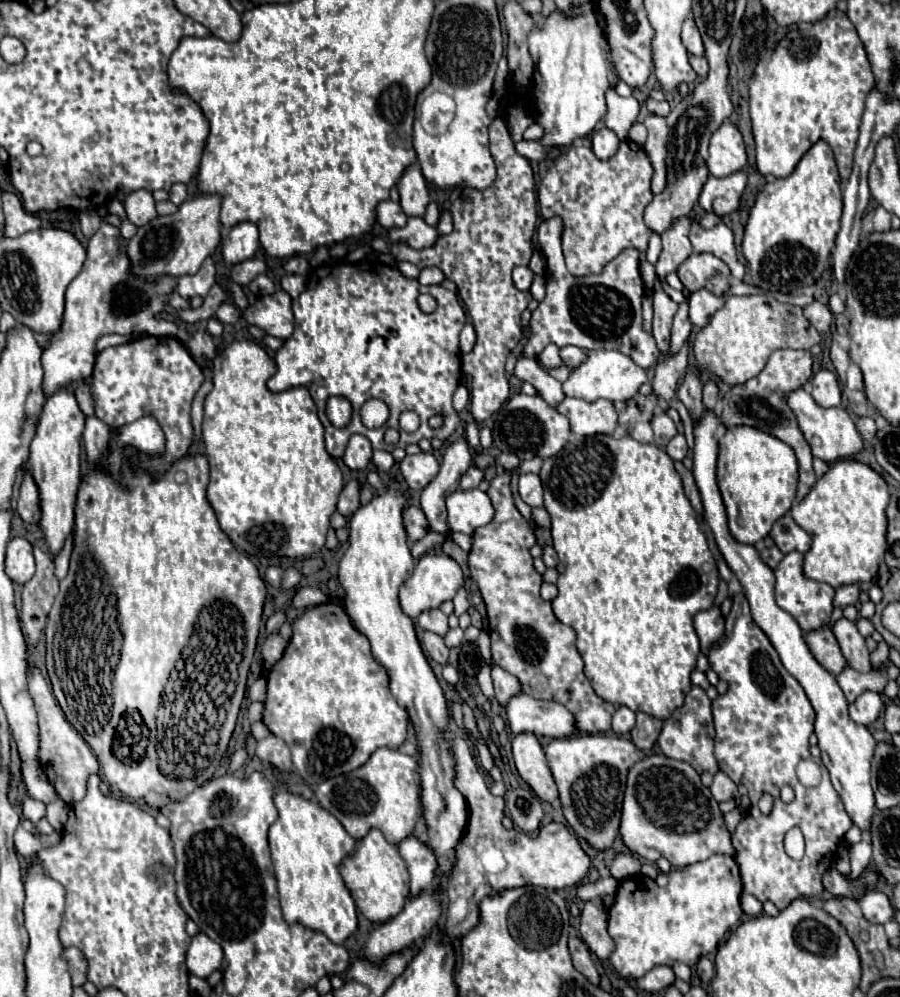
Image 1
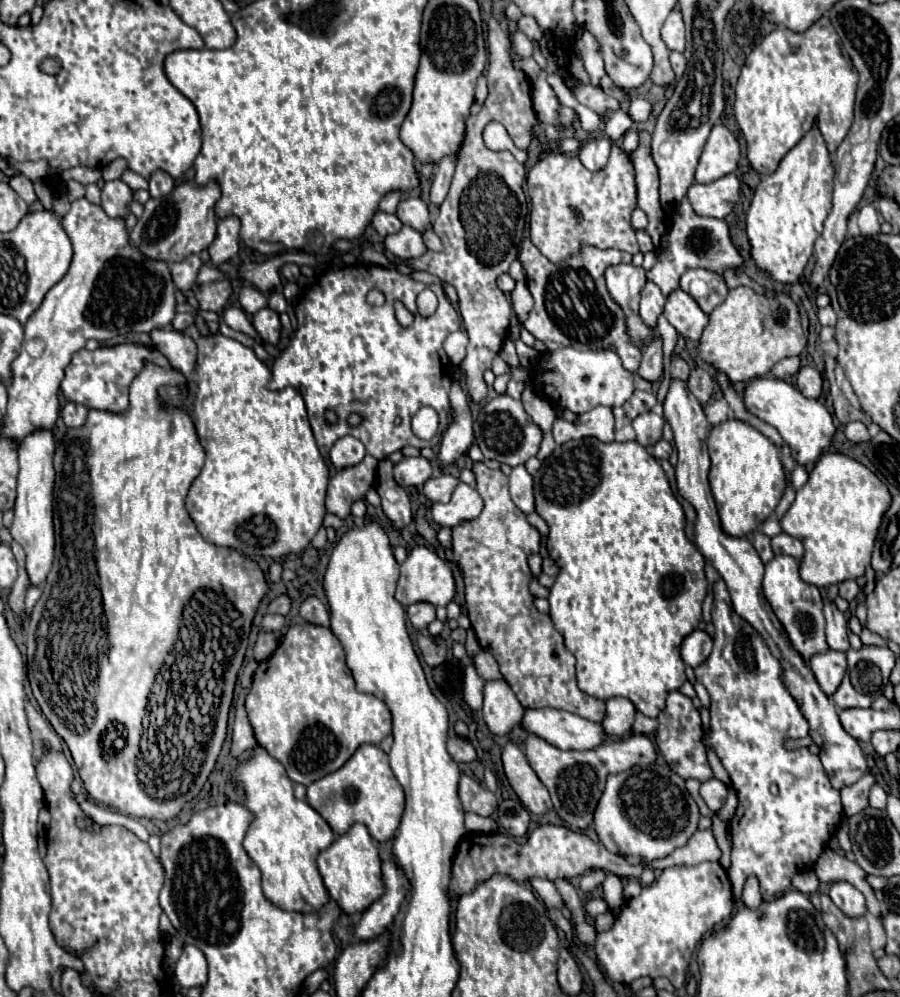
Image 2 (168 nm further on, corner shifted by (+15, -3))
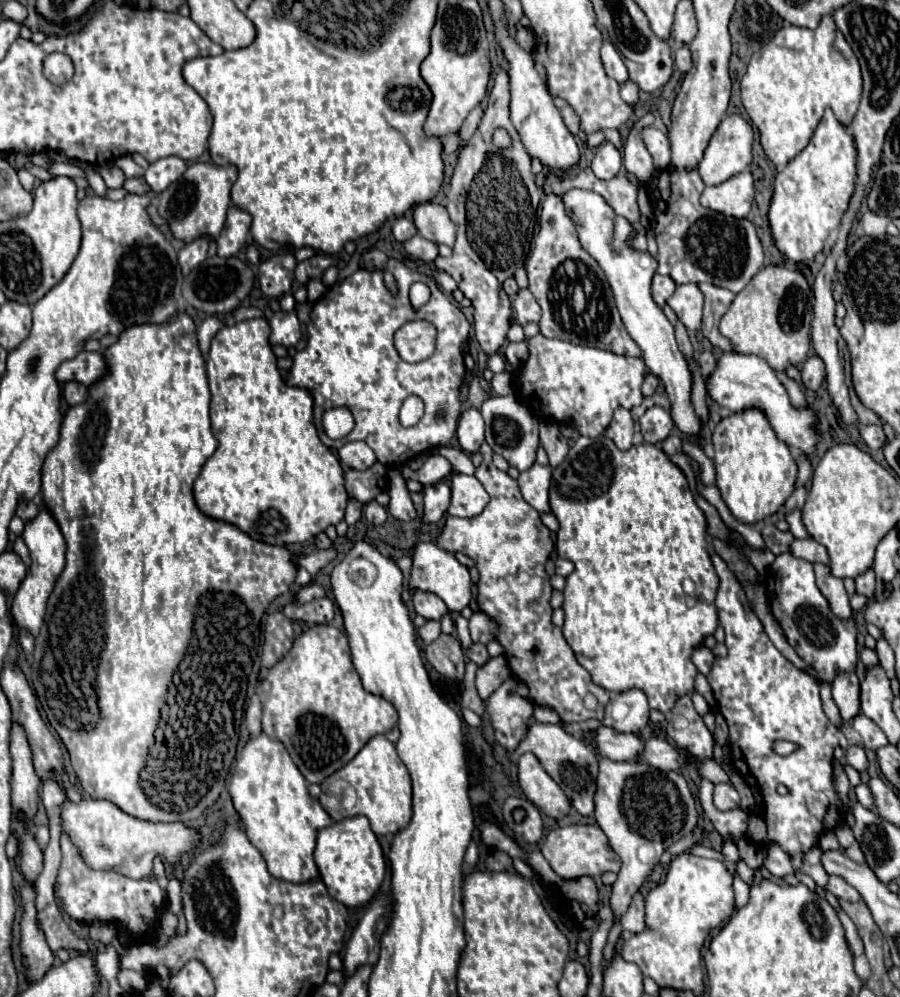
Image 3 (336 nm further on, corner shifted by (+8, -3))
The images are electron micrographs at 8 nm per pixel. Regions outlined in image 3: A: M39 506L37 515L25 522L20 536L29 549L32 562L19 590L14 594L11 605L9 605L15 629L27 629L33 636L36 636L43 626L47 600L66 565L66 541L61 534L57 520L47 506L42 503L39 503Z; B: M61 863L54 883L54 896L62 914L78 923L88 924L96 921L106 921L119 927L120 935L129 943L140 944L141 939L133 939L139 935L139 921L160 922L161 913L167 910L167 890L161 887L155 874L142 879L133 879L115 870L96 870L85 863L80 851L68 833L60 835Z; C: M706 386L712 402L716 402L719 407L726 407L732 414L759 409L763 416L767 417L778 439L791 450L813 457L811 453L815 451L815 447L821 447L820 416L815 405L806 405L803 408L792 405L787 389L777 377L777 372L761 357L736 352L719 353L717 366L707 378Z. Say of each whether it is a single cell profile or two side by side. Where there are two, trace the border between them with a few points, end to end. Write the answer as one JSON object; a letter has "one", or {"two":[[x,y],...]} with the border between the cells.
{"A":"one","B":"one","C":"one"}

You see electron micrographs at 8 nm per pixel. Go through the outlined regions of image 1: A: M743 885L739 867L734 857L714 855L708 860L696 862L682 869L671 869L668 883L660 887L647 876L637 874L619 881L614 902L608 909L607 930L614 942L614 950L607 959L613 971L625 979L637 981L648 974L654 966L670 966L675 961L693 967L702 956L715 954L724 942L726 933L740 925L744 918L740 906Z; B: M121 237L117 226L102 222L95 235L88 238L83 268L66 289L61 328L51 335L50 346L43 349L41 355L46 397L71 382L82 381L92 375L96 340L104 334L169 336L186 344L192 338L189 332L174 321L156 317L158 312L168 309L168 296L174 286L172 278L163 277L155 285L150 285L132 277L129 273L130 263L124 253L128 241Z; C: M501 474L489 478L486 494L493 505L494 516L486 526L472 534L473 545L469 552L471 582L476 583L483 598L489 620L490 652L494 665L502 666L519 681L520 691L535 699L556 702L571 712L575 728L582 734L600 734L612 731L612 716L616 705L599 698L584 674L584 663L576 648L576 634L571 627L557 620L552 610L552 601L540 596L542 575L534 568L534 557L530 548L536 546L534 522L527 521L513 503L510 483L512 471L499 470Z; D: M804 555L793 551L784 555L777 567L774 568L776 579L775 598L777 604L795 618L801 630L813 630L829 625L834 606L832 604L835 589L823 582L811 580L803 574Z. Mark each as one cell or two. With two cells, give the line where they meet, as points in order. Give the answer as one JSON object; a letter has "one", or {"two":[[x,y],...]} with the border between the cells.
{"A":"one","B":"one","C":"one","D":"one"}

